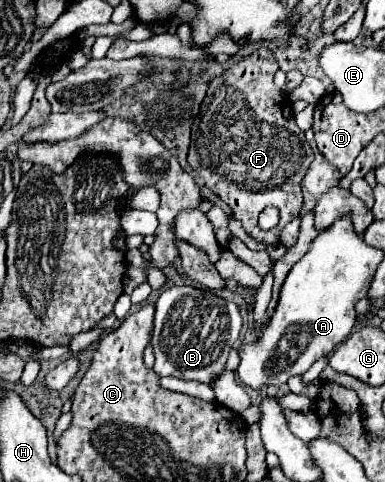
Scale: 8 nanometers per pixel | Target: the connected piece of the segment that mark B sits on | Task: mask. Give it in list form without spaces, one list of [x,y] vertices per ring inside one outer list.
[[[173,286],[161,292],[155,302],[155,324],[151,334],[151,346],[155,352],[155,374],[171,374],[183,380],[199,380],[211,384],[211,380],[225,370],[225,360],[241,332],[241,314],[235,302],[223,300],[211,292],[193,286]]]

